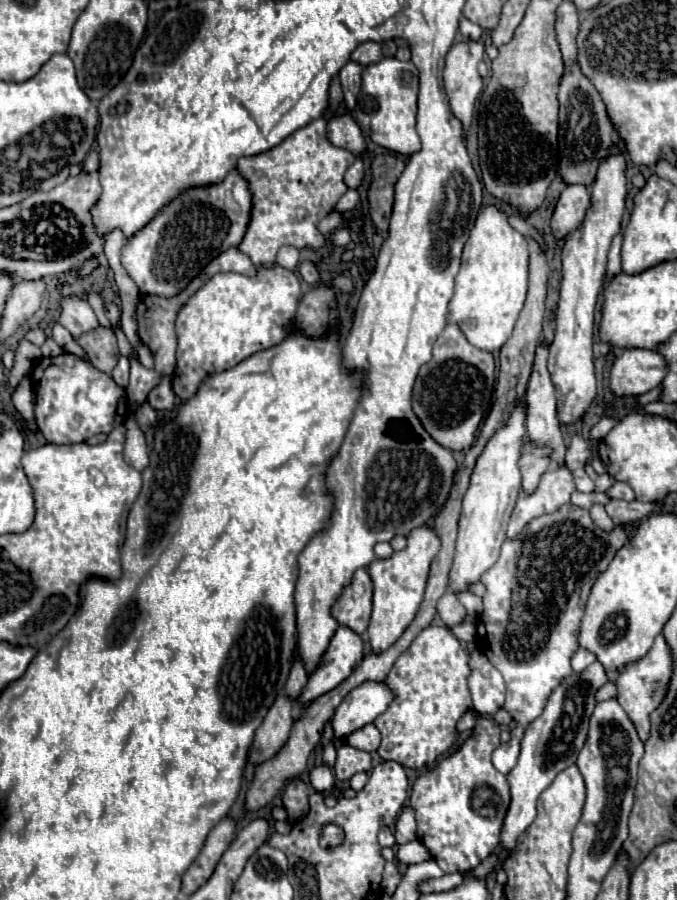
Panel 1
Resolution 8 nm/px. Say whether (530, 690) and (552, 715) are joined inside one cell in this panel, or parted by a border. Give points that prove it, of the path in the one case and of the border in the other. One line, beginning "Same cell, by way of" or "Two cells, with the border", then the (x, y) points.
Two cells, with the border (528, 730), (528, 727), (536, 719), (540, 718), (546, 703), (548, 703), (548, 699), (552, 696), (552, 691), (555, 691), (556, 687), (562, 684)

